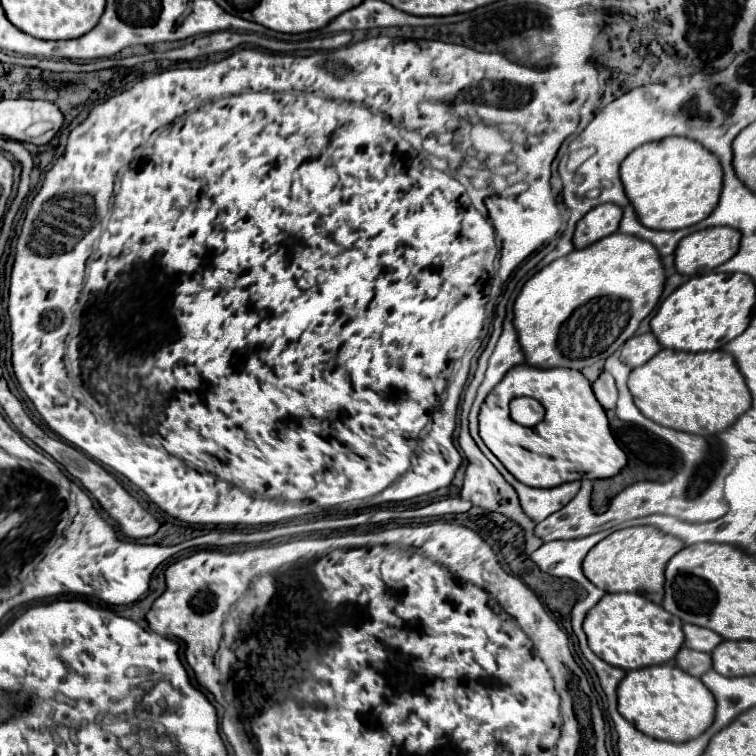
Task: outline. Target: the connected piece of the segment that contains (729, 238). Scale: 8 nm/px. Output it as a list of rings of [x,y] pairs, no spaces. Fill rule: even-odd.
[[[726,226],[706,228],[694,232],[680,240],[674,256],[676,256],[676,270],[680,274],[700,274],[718,268],[720,264],[728,262],[740,244],[740,232]]]

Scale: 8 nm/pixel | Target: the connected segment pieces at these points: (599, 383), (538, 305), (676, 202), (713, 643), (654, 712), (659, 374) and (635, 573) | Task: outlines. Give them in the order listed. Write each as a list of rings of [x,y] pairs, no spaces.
[[[602,372],[598,376],[598,380],[592,384],[592,390],[598,398],[598,402],[608,410],[616,406],[616,398],[618,398],[618,390],[616,390],[616,382],[608,372]]]
[[[614,232],[588,248],[572,250],[568,256],[554,260],[522,286],[514,302],[514,328],[526,364],[536,368],[562,366],[582,370],[600,358],[608,358],[632,338],[640,322],[654,310],[662,296],[664,282],[666,276],[658,250],[650,242],[622,232]]]
[[[662,138],[636,148],[620,166],[620,180],[638,220],[652,230],[694,226],[716,208],[722,192],[720,160],[688,138]]]
[[[682,624],[682,630],[684,630],[684,646],[692,650],[712,652],[722,642],[722,638],[708,628],[698,628],[694,624]]]
[[[670,664],[630,670],[618,686],[618,712],[640,732],[656,740],[686,742],[700,736],[714,720],[714,706],[716,700],[700,678]]]
[[[660,350],[650,364],[634,368],[628,378],[628,388],[638,410],[660,426],[690,434],[712,436],[730,428],[750,404],[750,390],[734,362],[724,350],[712,352],[678,352]]]
[[[632,526],[608,534],[584,558],[584,576],[604,592],[636,592],[636,594],[662,594],[664,568],[668,560],[684,548],[676,536],[664,534],[654,526]]]

